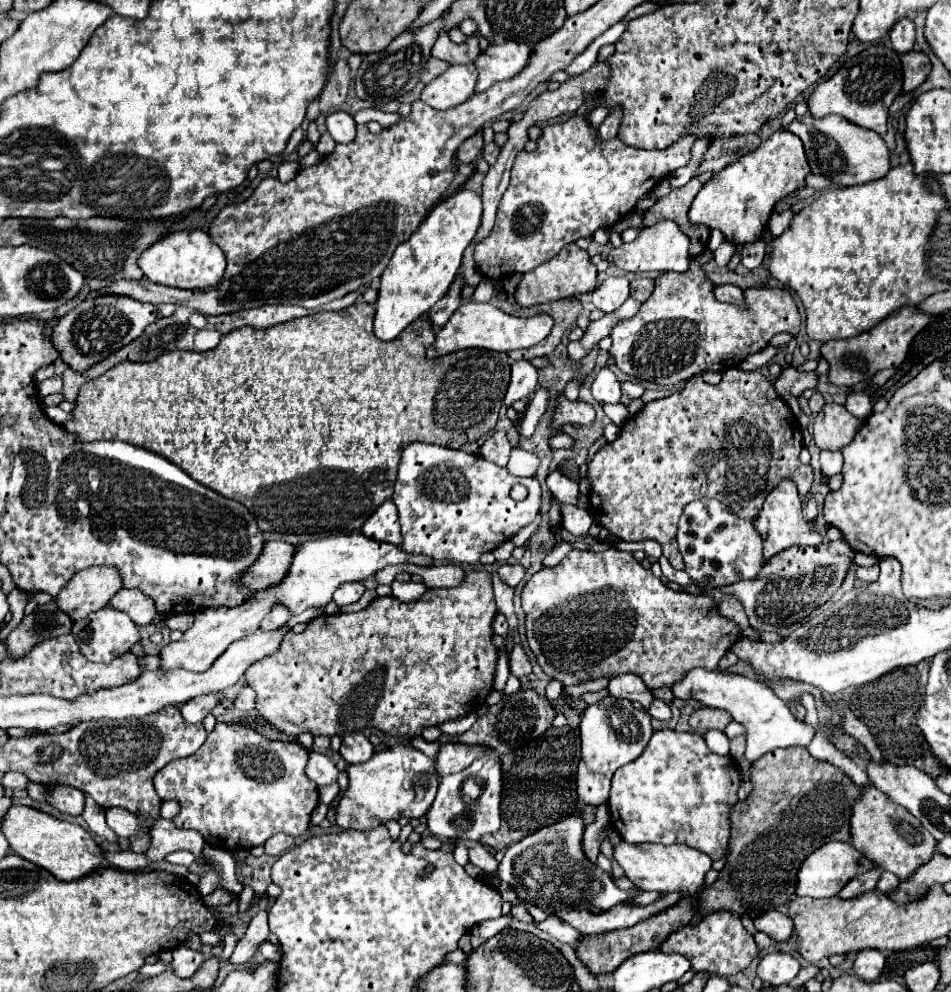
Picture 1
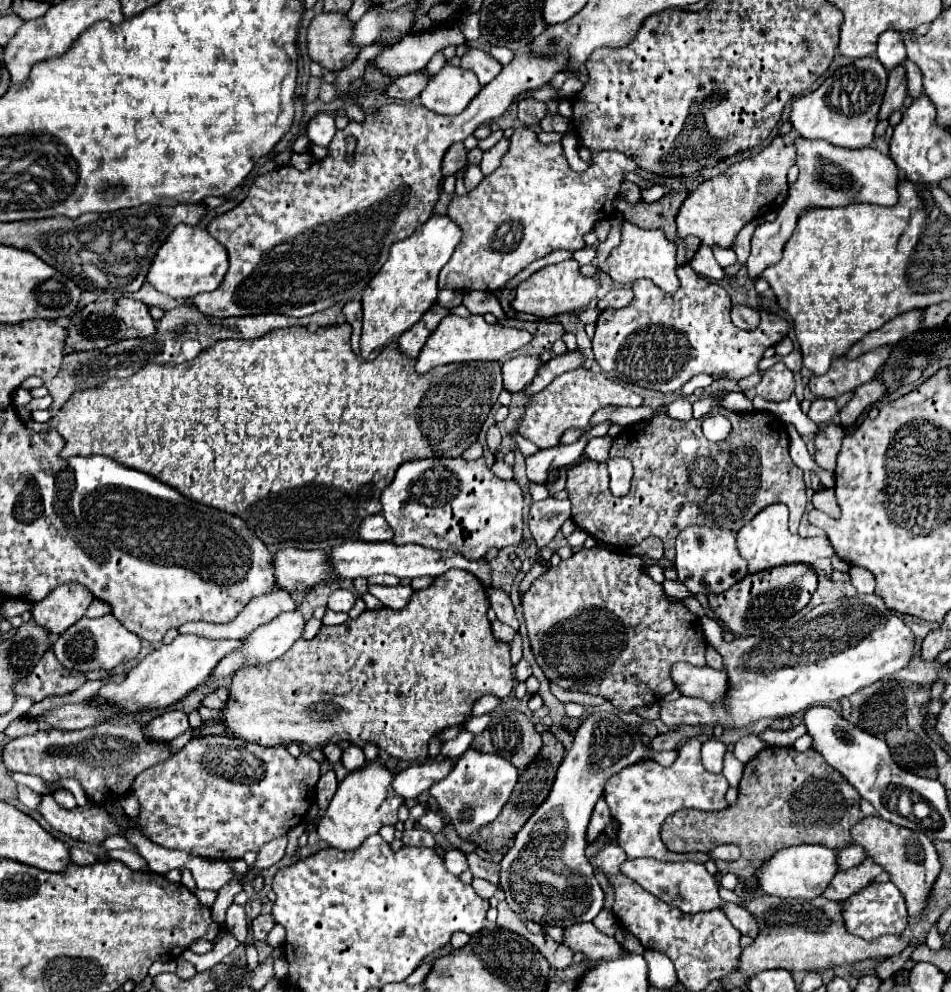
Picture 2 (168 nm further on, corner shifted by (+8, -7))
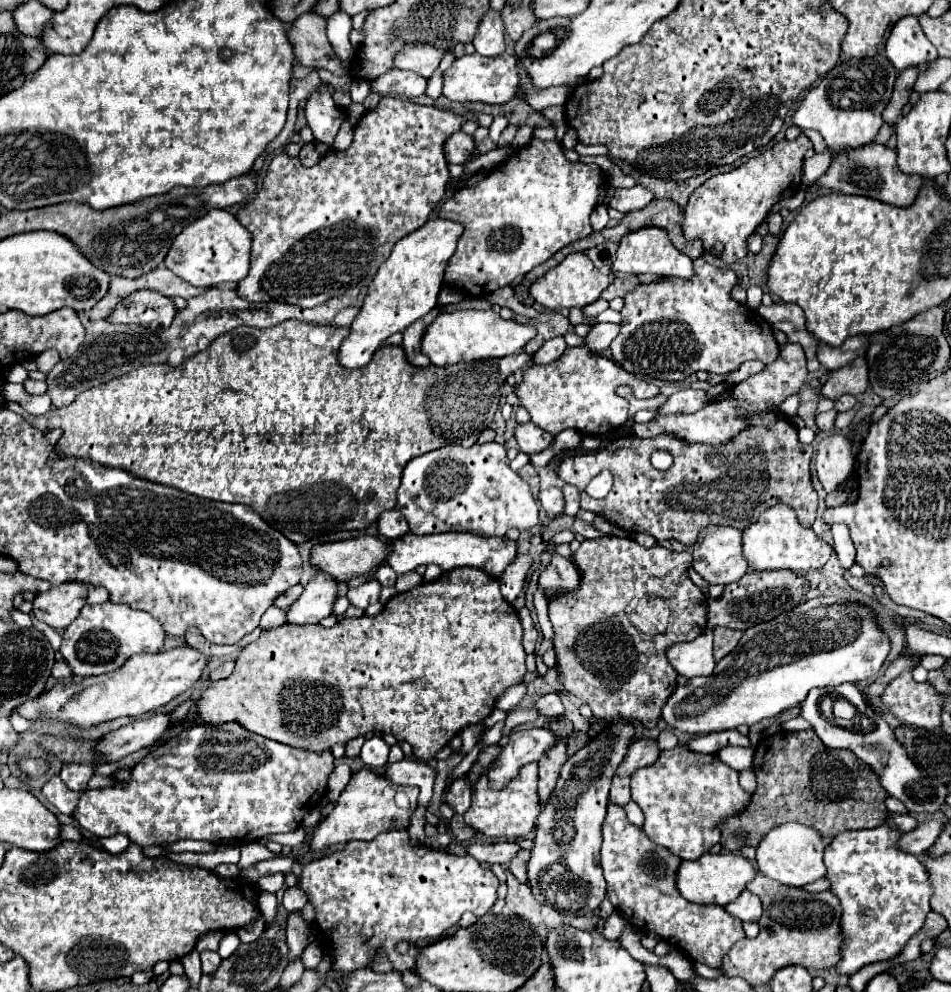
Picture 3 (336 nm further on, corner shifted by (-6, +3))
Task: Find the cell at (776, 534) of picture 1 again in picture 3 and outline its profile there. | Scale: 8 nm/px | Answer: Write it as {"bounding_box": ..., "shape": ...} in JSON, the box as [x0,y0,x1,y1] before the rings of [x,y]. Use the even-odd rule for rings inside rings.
{"bounding_box":[742,506,834,572],"shape":[[[772,506],[744,530],[742,536],[742,554],[748,562],[750,570],[792,570],[792,572],[808,572],[820,570],[828,558],[832,556],[834,548],[820,540],[810,528],[802,528],[794,518],[794,510],[790,506]]]}

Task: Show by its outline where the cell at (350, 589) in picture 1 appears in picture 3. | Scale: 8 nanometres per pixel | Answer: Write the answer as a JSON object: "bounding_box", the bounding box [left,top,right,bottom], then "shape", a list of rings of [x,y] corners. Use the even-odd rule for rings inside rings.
{"bounding_box":[348,580,382,610],"shape":[[[378,580],[366,582],[366,584],[358,586],[358,588],[350,588],[350,590],[348,590],[350,604],[354,604],[354,606],[366,610],[370,604],[378,602],[378,598],[380,598],[380,590],[382,590],[382,586],[380,586]]]}

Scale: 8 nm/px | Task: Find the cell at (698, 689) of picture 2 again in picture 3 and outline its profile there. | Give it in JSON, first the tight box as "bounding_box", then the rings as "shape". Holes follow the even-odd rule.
{"bounding_box":[666,628,716,678],"shape":[[[706,628],[698,638],[690,642],[672,644],[666,650],[666,658],[684,678],[710,676],[716,666],[712,656],[712,628]]]}

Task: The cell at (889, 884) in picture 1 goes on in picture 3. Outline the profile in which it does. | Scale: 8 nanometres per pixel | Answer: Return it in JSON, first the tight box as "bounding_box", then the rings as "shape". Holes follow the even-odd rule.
{"bounding_box":[824,824,930,976],"shape":[[[882,824],[870,830],[846,830],[834,836],[824,850],[830,892],[842,906],[842,958],[836,964],[840,976],[852,976],[866,964],[894,960],[930,912],[928,868],[918,856],[900,850],[900,838],[902,832],[896,826]]]}

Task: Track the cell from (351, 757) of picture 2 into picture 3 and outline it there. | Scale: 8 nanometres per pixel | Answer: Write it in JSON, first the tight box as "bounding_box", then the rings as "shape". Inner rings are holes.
{"bounding_box":[360,736,390,770],"shape":[[[372,736],[372,738],[368,738],[364,742],[360,758],[368,768],[380,770],[380,768],[384,768],[388,764],[388,752],[390,752],[388,742],[384,738],[380,738],[380,736]]]}

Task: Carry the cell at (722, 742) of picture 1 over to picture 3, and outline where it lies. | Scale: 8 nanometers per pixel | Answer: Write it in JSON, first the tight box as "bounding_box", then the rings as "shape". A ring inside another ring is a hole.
{"bounding_box":[718,746,754,772],"shape":[[[726,746],[718,752],[718,758],[728,764],[732,770],[742,772],[752,768],[752,760],[754,760],[754,750],[752,748],[742,748],[742,746]]]}

